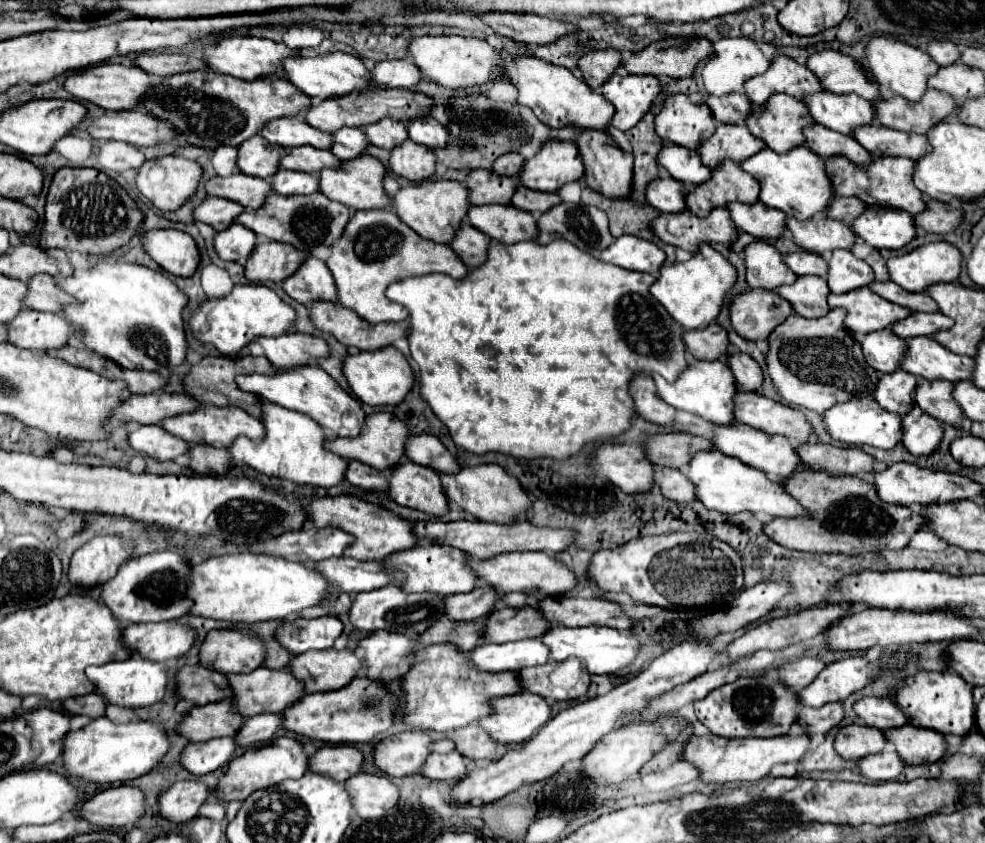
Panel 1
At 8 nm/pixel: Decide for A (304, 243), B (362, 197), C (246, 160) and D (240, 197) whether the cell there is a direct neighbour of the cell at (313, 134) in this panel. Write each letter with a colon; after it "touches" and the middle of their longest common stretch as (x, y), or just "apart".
A: apart
B: apart
C: touches (271, 142)
D: apart

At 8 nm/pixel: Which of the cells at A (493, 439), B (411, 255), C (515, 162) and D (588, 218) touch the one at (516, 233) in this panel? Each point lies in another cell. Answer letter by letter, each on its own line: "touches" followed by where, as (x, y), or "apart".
A: touches (513, 242)
B: apart
C: apart
D: touches (536, 228)

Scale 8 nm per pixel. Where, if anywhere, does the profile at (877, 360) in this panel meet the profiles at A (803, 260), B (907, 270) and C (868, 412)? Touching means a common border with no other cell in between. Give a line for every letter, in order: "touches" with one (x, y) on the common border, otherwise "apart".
A: apart
B: apart
C: apart

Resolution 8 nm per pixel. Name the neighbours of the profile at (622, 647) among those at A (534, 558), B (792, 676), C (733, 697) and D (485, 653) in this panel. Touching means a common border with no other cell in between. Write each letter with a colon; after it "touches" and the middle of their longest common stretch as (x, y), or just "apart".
A: apart
B: apart
C: apart
D: touches (547, 648)

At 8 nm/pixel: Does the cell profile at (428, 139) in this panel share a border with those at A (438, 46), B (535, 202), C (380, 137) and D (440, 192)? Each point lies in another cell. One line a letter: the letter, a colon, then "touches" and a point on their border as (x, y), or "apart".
A: apart
B: apart
C: touches (406, 129)
D: apart

